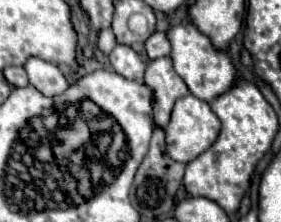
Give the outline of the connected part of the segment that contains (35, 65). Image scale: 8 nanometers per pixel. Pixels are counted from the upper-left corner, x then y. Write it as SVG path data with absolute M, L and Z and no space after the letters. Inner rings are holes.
M29 57L23 67L25 67L27 75L29 75L29 83L33 87L37 87L41 93L45 93L47 97L63 93L67 89L67 85L69 85L55 63L43 61L39 57Z

